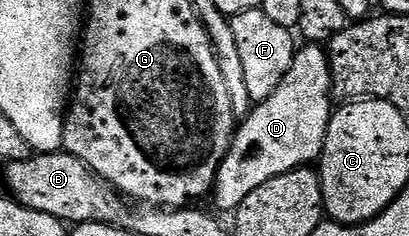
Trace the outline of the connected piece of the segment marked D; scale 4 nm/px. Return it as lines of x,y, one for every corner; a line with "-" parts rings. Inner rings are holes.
316,43
297,48
296,58
282,83
235,126
232,146
216,173
217,207
234,211
262,183
292,169
311,166
324,150
326,131
334,112
332,101
332,72
327,52

